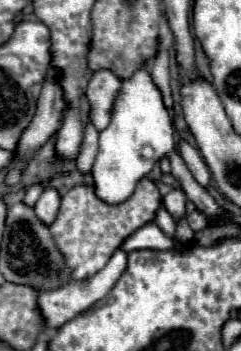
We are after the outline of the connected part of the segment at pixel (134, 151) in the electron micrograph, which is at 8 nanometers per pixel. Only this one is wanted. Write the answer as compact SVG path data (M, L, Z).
M141 68L135 72L129 80L121 82L119 96L115 100L115 110L111 124L99 134L99 154L93 164L93 190L97 198L101 198L105 204L121 204L125 202L133 192L135 186L143 176L151 172L151 168L163 158L171 158L171 174L181 184L181 190L185 196L207 216L215 216L221 212L221 208L215 204L213 196L201 188L195 178L191 176L189 168L183 164L183 158L175 152L175 140L173 140L173 124L167 108L163 106L161 92L155 88L149 72Z

